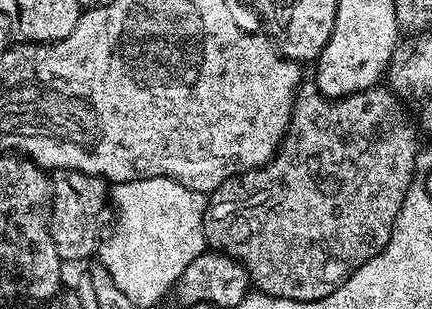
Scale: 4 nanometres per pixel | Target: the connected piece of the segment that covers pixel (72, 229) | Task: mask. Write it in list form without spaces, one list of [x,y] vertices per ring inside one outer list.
[[[75,169],[53,170],[50,179],[50,233],[58,246],[63,263],[82,261],[95,256],[100,245],[98,220],[102,208],[108,205],[108,185],[101,177],[81,173]]]

